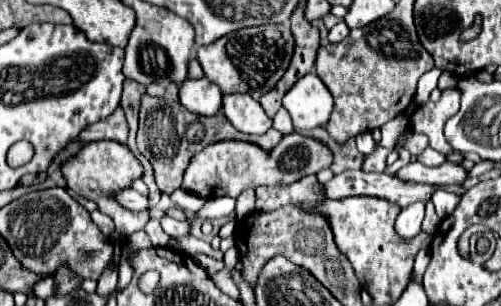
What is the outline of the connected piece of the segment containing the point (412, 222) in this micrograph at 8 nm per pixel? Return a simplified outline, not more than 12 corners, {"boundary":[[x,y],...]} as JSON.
{"boundary":[[425,201],[401,209],[395,231],[415,237],[421,231]]}

